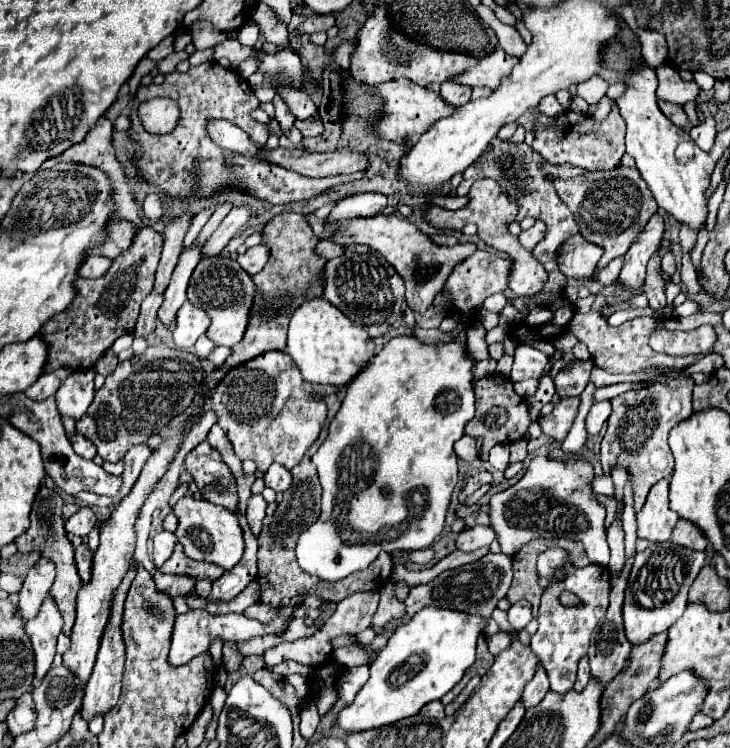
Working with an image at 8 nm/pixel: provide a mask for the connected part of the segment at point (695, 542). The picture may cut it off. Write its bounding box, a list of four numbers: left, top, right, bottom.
[671,518,709,550]

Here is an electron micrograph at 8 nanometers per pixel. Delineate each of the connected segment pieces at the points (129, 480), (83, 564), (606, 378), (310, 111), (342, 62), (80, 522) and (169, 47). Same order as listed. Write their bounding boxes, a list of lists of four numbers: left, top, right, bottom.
[[119,444,153,500],[75,542,93,584],[591,368,631,386],[277,84,317,120],[335,42,355,70],[65,506,97,536],[147,34,175,62]]

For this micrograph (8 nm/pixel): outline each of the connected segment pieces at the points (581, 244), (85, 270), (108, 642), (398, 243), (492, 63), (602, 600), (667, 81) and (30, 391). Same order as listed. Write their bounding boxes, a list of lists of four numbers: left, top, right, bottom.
[[557,234,603,278],[79,256,113,278],[81,562,137,720],[307,214,477,312],[453,48,519,90],[531,548,609,694],[657,64,699,104],[25,366,73,400]]

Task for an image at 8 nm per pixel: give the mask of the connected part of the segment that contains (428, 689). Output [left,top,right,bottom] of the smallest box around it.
[335,608,483,732]

